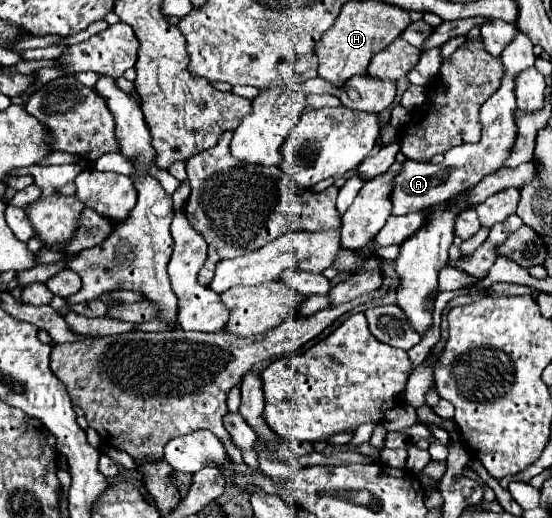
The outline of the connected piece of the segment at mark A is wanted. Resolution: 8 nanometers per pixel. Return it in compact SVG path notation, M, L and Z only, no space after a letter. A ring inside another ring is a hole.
M517 33L509 45L503 49L501 53L503 59L503 67L505 67L505 77L501 83L501 89L483 105L481 111L481 125L483 125L483 135L481 141L471 145L459 145L453 147L445 153L445 161L439 165L431 165L431 163L415 163L415 161L405 161L401 171L395 175L393 179L393 189L391 189L391 215L407 215L413 211L425 211L429 207L435 207L439 203L449 201L451 197L455 197L457 193L465 191L467 187L475 185L481 181L481 177L485 177L487 173L493 173L495 169L499 169L503 165L503 161L507 159L507 153L511 151L511 145L515 143L515 73L521 73L523 69L531 67L535 63L535 55L533 55L533 43L525 33Z

